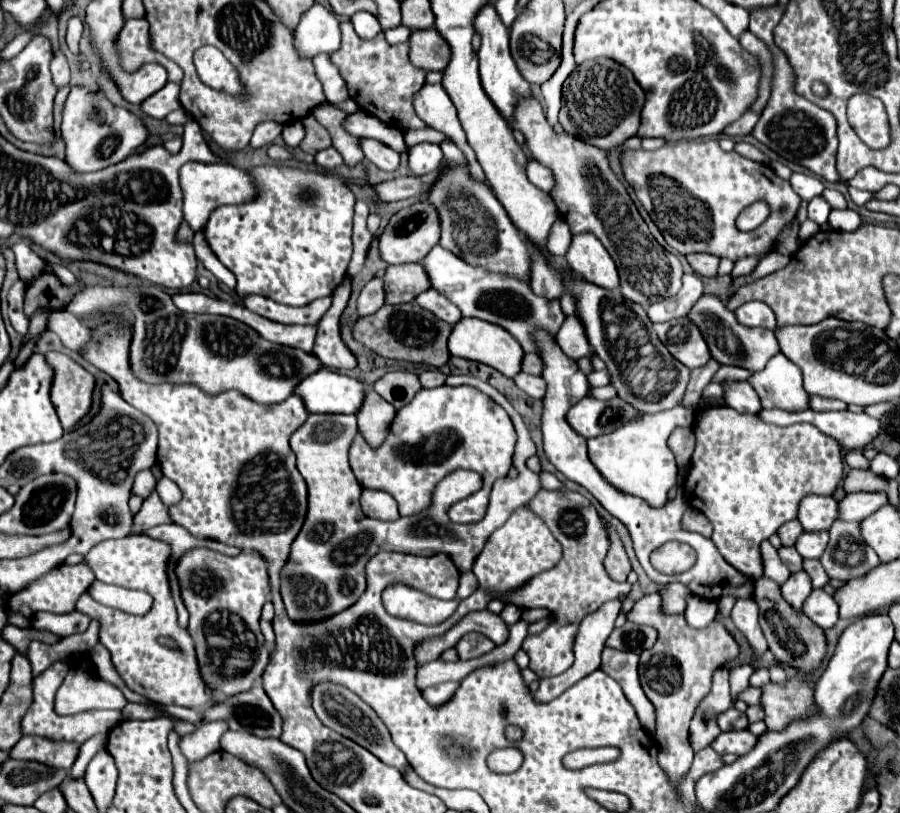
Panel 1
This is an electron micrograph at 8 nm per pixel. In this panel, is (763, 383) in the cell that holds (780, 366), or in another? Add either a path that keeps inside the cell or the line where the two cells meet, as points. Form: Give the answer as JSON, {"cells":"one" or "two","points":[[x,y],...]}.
{"cells":"one","points":[[771,375]]}

